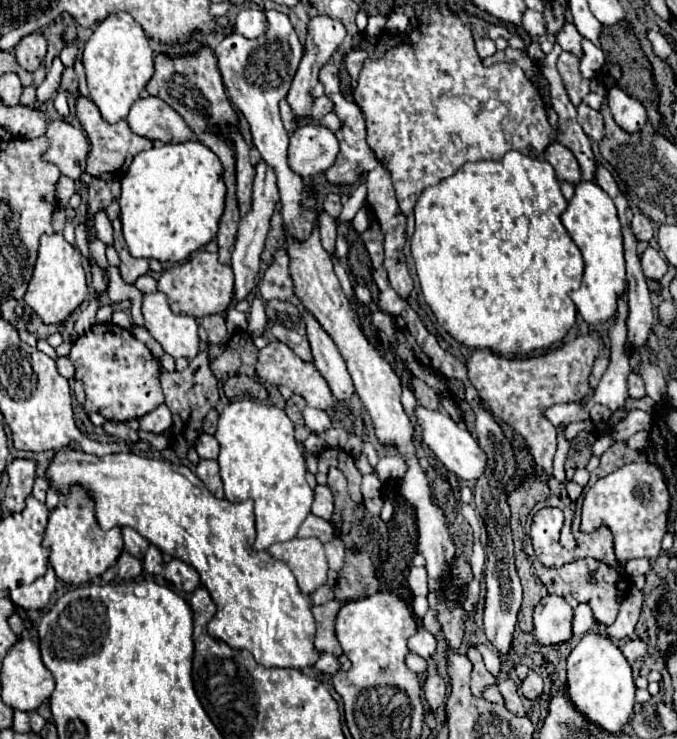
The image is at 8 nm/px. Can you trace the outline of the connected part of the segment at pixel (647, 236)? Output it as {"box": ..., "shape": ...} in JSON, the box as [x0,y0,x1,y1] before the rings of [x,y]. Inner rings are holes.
{"box":[631,211,653,241],"shape":[[[635,211],[631,229],[633,229],[637,241],[651,241],[651,237],[653,237],[653,225],[651,225],[651,219],[649,219],[647,215],[643,215],[641,211]]]}

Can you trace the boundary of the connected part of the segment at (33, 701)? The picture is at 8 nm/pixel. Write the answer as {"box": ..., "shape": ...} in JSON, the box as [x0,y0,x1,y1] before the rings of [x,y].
{"box":[1,639,53,711],"shape":[[[19,639],[5,655],[1,665],[1,683],[3,683],[3,703],[7,703],[11,709],[21,711],[35,711],[45,699],[49,699],[53,691],[53,675],[47,671],[47,667],[41,661],[39,645],[31,639]]]}

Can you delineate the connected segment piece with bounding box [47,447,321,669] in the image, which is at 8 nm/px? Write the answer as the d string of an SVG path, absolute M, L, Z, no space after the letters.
M65 447L63 451L57 451L53 463L47 469L47 477L59 493L67 493L67 489L75 483L87 487L95 499L97 521L103 529L111 529L117 525L133 527L145 539L155 543L163 553L169 553L193 565L201 577L203 587L211 593L211 599L217 605L217 613L207 623L207 631L211 637L225 641L233 649L247 649L263 667L307 669L317 663L321 651L313 643L317 623L311 613L311 595L299 589L291 569L283 561L271 557L267 551L253 551L255 515L251 499L243 503L217 499L189 467L163 459L139 457L135 453L113 453L105 457L95 457L73 447Z

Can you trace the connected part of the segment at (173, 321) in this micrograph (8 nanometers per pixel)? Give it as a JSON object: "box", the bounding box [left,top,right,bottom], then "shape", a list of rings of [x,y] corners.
{"box":[143,291,201,361],"shape":[[[159,291],[145,295],[143,317],[147,331],[173,359],[185,357],[187,361],[191,361],[197,357],[201,343],[197,335],[197,321],[189,315],[175,315],[169,307],[167,295]]]}

